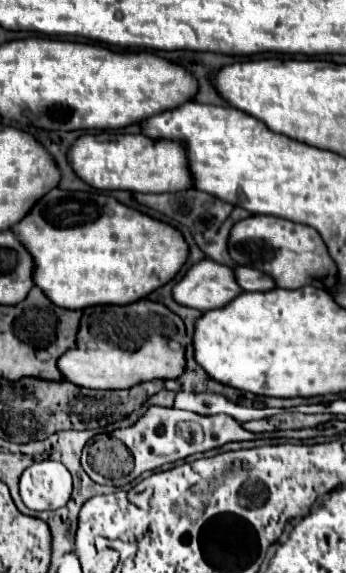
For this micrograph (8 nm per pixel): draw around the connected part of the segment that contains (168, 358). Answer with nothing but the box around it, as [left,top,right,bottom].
[58,299,186,389]

